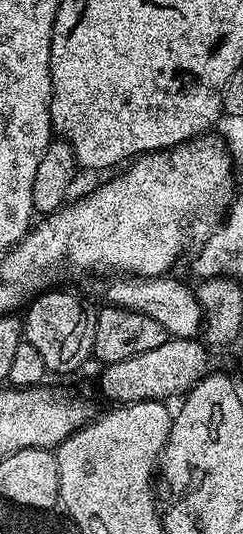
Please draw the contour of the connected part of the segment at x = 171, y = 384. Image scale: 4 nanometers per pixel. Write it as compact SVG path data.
M168 338L164 346L144 350L132 358L124 358L115 364L107 364L101 370L98 388L102 396L114 406L135 404L141 400L170 402L173 396L181 397L196 387L208 374L206 368L208 349L194 338Z

